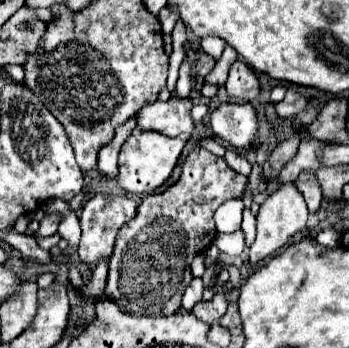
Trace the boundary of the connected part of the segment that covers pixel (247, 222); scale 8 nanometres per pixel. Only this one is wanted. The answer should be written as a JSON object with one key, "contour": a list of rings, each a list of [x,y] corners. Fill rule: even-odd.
{"contour":[[[245,208],[243,211],[241,229],[245,234],[245,244],[250,247],[256,237],[256,218],[250,208]]]}

